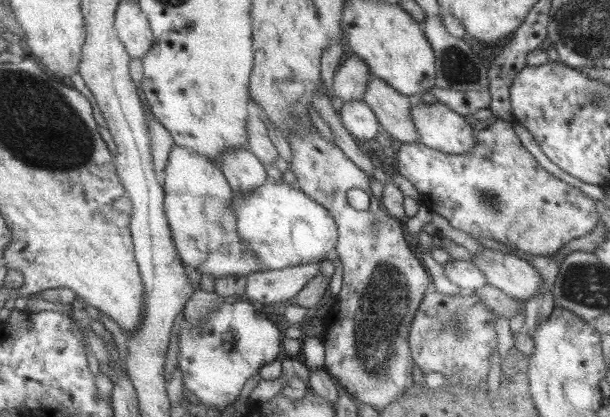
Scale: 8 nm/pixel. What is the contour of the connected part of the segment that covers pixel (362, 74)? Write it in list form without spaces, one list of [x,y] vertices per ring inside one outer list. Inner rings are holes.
[[[352,55],[337,70],[334,94],[344,103],[363,99],[369,80],[371,80],[369,66],[357,55]]]

